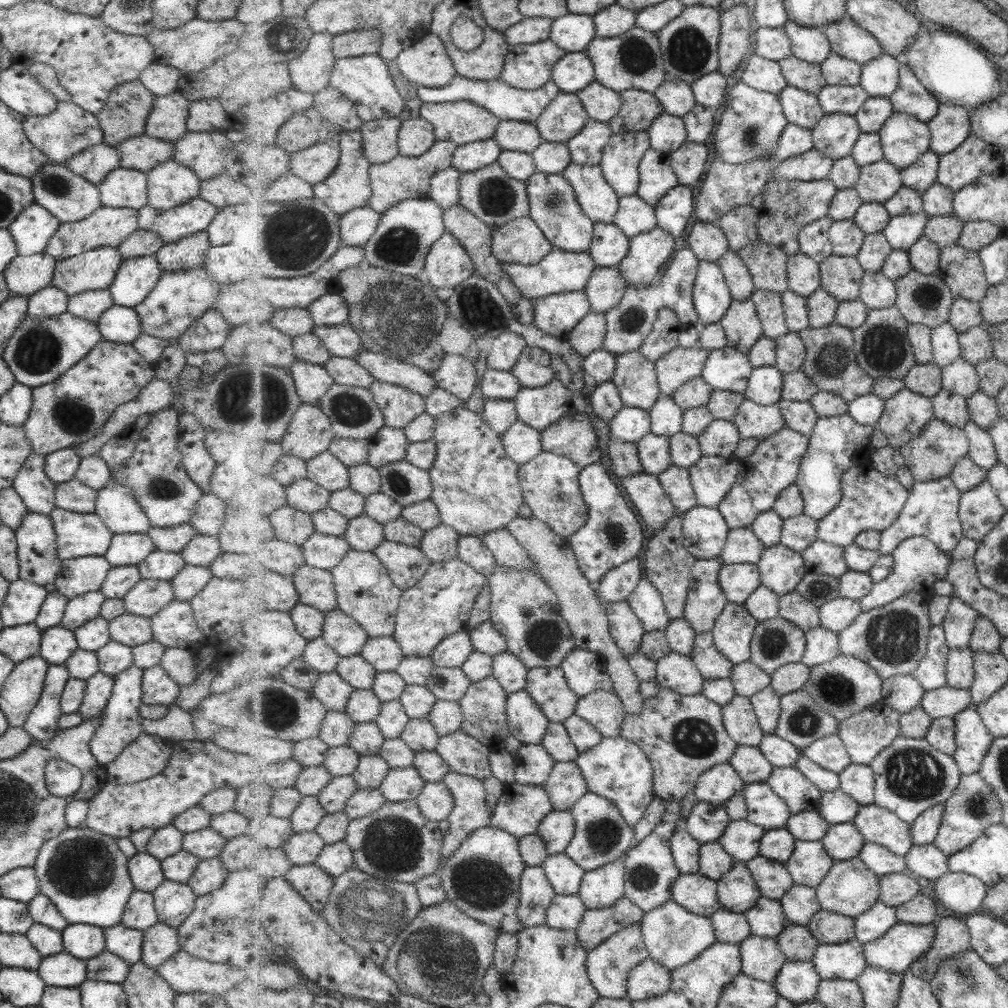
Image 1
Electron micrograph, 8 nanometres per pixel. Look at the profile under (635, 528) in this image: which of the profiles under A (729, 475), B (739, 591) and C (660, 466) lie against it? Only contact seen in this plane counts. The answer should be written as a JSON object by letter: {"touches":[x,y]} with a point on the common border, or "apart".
{"A":"apart","B":"apart","C":"apart"}

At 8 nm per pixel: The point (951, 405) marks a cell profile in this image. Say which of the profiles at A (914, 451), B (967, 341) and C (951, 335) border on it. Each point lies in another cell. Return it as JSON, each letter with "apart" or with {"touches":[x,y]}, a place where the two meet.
{"A":{"touches":[949,423]},"B":"apart","C":"apart"}

